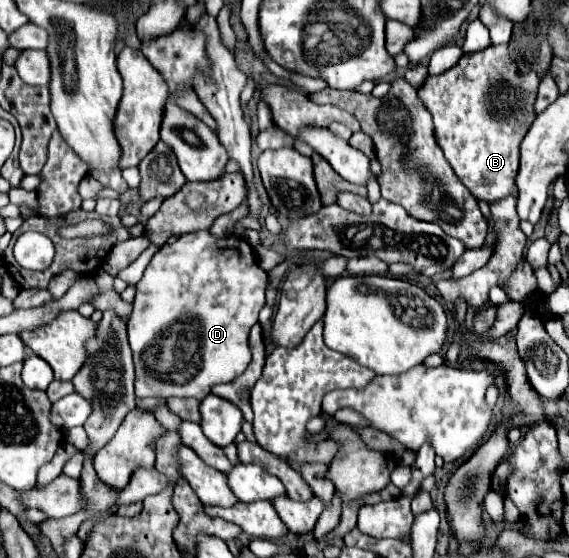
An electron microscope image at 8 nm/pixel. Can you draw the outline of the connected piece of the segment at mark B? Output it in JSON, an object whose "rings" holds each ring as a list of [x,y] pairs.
{"rings":[[[499,44],[499,46],[489,46],[481,52],[463,54],[453,68],[449,68],[439,76],[429,76],[423,82],[423,86],[417,90],[419,100],[433,116],[435,140],[439,148],[443,150],[453,172],[459,176],[459,180],[469,188],[469,192],[477,200],[495,202],[505,196],[517,194],[515,176],[519,170],[519,146],[525,134],[529,132],[533,120],[537,118],[533,110],[537,88],[539,88],[539,74],[537,72],[521,74],[509,56],[507,44]]]}

